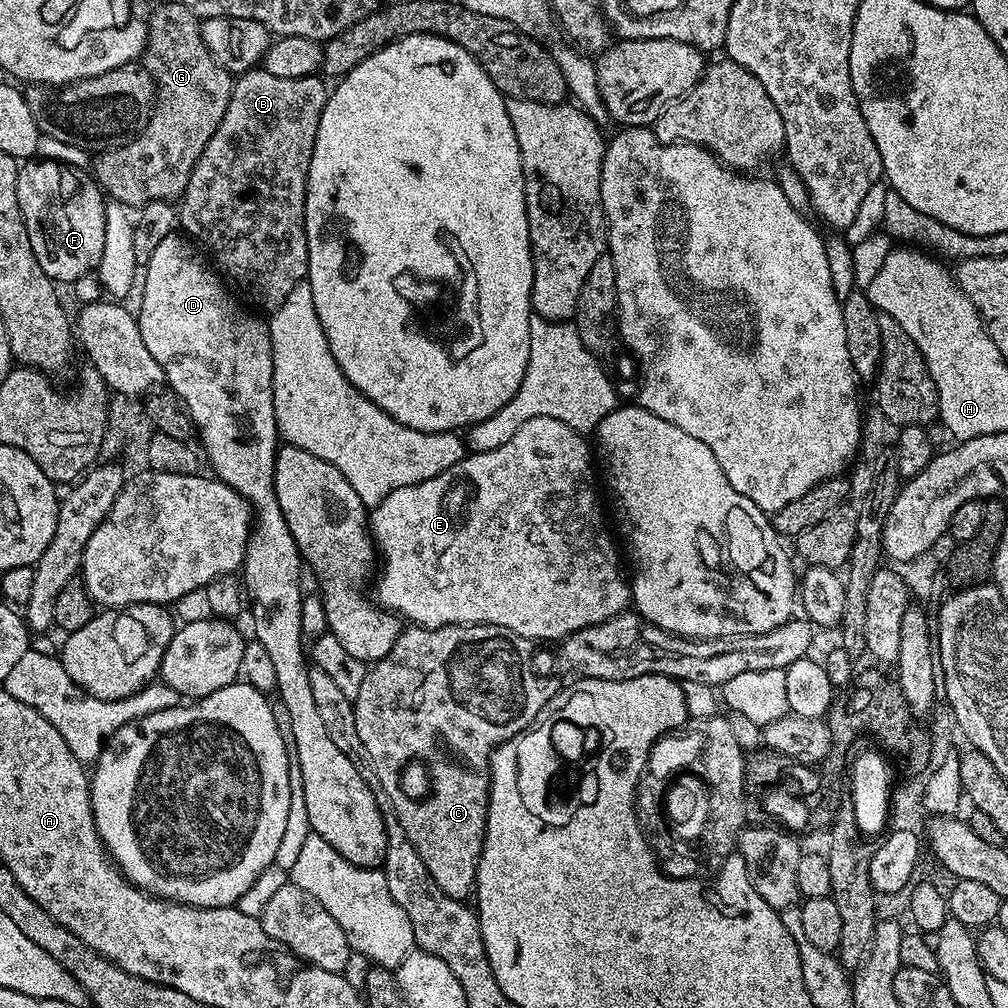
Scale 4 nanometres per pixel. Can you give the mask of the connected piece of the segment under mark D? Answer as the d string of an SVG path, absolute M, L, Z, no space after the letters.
M173 234L162 239L162 244L155 247L148 264L143 265L145 290L138 309L142 342L146 342L146 350L154 354L154 362L158 362L158 366L164 371L167 387L176 392L178 398L182 398L198 440L200 436L199 447L206 457L207 467L208 464L212 467L211 475L242 494L242 498L246 498L253 510L254 523L248 533L248 545L242 565L242 588L246 593L247 603L248 600L252 603L255 639L266 646L274 665L275 695L280 695L284 712L288 715L286 728L294 749L298 780L299 783L300 780L304 783L304 812L312 827L309 829L330 842L330 846L334 846L334 850L338 850L338 854L342 854L342 858L346 858L346 862L350 862L355 868L380 868L386 858L388 837L386 817L380 813L381 801L362 778L362 774L358 774L358 766L354 766L347 754L338 750L338 745L330 739L310 686L310 660L306 655L306 640L304 644L304 596L300 593L302 561L298 546L290 534L290 526L286 526L286 518L278 506L278 494L274 494L278 433L272 393L272 339L268 333L268 325L263 319L260 321L258 317L251 316L224 289L225 281L221 273L207 259L204 261L199 256L201 253L183 235L179 235Z

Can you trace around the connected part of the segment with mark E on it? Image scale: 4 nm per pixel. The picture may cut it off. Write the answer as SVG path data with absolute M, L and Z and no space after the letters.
M530 418L530 422L522 422L522 426L518 426L514 435L503 446L498 446L498 450L465 455L450 470L434 478L414 486L398 486L398 490L386 494L386 498L382 498L382 502L375 505L370 512L372 538L382 561L379 569L380 581L376 584L377 597L375 596L379 607L395 612L412 626L441 628L451 624L489 624L502 626L533 642L559 642L586 626L601 624L611 616L619 616L629 607L630 584L625 577L624 580L620 577L620 556L616 553L616 544L612 541L607 526L604 525L604 512L600 509L600 500L596 497L595 486L592 485L594 456L593 453L592 456L588 453L588 444L584 440L587 439L581 433L566 426L566 422L558 422L558 418Z

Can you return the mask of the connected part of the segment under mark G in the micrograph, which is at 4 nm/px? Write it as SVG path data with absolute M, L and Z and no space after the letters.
M184 3L158 5L153 10L152 17L147 17L146 23L148 37L142 53L142 66L152 75L152 82L156 86L148 125L141 130L139 136L135 136L121 148L110 148L99 153L94 160L96 183L111 199L125 206L143 206L152 200L176 202L183 197L190 182L190 174L202 150L206 150L206 142L214 138L214 130L218 130L222 114L226 114L234 83L233 73L227 72L221 64L214 62L200 33L201 21Z

